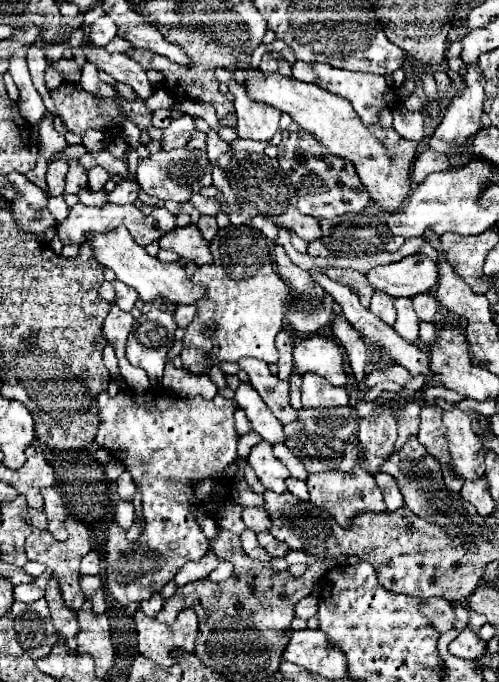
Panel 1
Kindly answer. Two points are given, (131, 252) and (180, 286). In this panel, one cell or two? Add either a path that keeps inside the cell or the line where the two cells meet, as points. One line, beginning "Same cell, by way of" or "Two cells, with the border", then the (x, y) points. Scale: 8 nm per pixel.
Same cell, by way of (147, 275), (175, 284)

